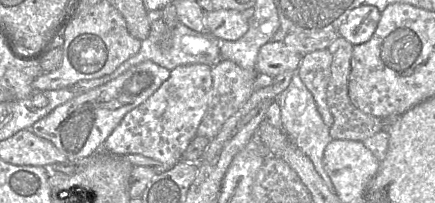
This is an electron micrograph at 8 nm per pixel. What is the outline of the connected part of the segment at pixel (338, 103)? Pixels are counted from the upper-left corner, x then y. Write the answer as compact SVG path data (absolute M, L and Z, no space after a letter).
M338 36L327 48L332 55L331 76L327 87L327 104L334 122L330 127L330 136L333 140L361 141L374 136L385 129L385 120L360 111L352 103L348 83L351 71L353 45L341 36Z

